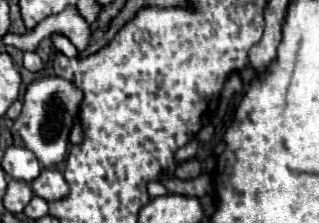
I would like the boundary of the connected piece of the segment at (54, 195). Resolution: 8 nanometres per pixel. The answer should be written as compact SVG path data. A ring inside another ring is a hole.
M43 169L39 173L39 179L31 181L31 189L37 197L43 197L45 201L57 201L69 195L69 185L57 169Z

